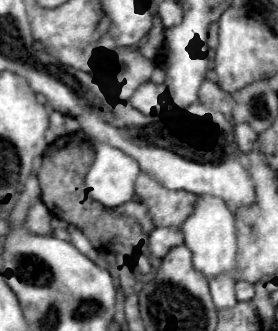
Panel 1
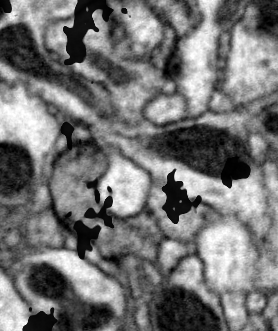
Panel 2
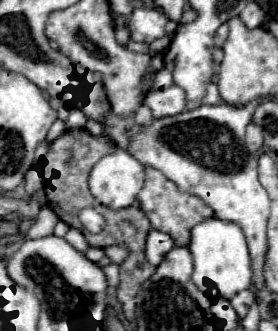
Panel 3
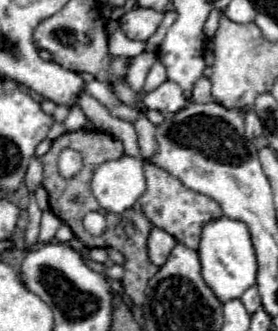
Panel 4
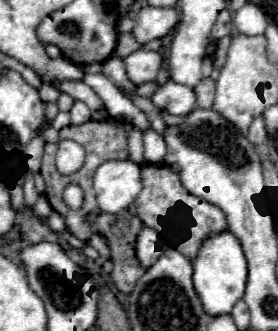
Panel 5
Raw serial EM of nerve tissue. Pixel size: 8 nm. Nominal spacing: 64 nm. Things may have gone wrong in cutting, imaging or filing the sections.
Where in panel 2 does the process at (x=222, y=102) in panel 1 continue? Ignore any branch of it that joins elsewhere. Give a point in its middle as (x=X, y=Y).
(x=220, y=103)

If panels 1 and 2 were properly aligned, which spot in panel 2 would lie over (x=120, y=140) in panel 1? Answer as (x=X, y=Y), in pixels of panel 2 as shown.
(x=131, y=151)

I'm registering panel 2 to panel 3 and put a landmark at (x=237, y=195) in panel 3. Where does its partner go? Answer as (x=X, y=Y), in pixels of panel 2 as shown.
(x=245, y=199)

